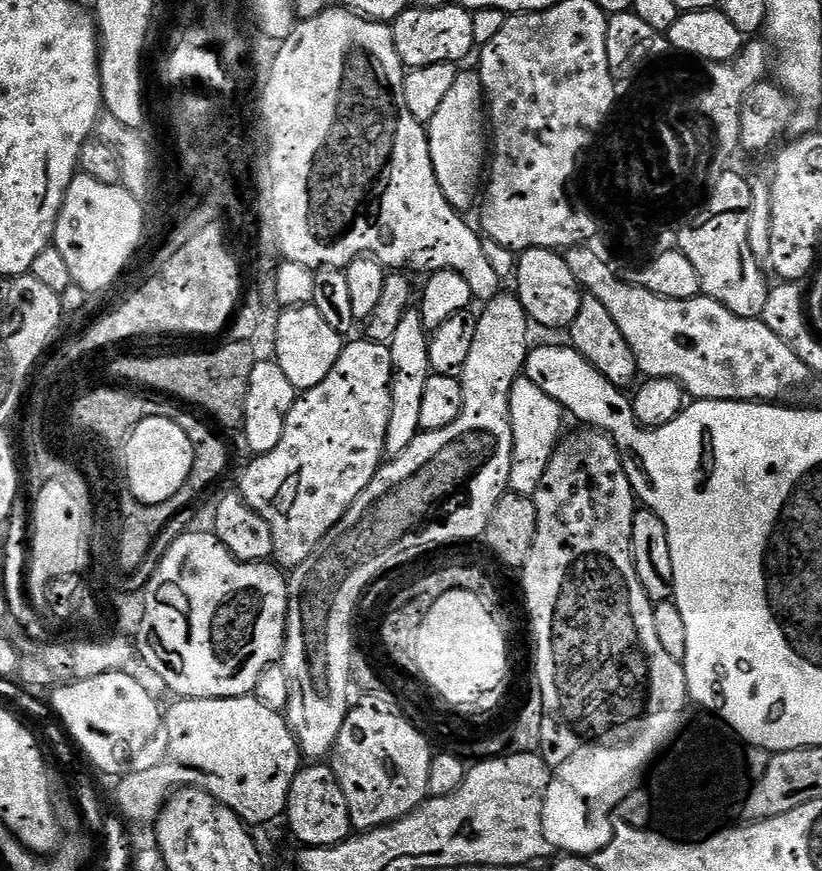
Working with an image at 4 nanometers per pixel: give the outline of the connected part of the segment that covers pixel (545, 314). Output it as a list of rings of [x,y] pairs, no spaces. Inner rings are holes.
[[[531,248],[519,253],[515,261],[515,282],[515,295],[520,297],[533,325],[567,329],[574,322],[574,318],[578,318],[582,289],[574,274],[570,274],[570,266],[559,251],[550,248]]]

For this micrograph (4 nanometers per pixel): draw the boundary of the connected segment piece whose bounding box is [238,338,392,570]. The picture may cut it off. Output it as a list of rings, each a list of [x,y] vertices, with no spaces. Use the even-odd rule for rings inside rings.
[[[367,338],[356,340],[353,344],[352,341],[345,343],[338,362],[334,362],[334,370],[330,370],[330,374],[326,374],[326,378],[322,378],[322,382],[318,382],[318,386],[305,388],[297,395],[290,414],[286,414],[286,430],[282,430],[282,442],[278,442],[278,446],[274,446],[274,450],[259,453],[245,466],[244,473],[240,476],[240,485],[238,485],[240,499],[250,506],[250,510],[254,510],[261,516],[266,522],[266,526],[270,526],[270,534],[274,538],[274,560],[281,569],[291,570],[297,568],[302,562],[306,562],[306,558],[310,558],[310,554],[314,554],[318,542],[322,542],[322,538],[326,538],[326,534],[330,534],[330,530],[339,522],[342,514],[346,514],[346,510],[350,510],[354,498],[358,498],[358,494],[362,494],[362,490],[366,490],[366,486],[370,486],[374,474],[386,456],[384,439],[390,418],[391,385],[392,359],[387,344],[375,344],[373,340]]]

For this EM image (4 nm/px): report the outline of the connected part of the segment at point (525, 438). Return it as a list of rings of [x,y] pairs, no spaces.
[[[518,382],[510,390],[507,414],[512,427],[509,489],[523,496],[535,497],[538,486],[542,482],[542,474],[546,474],[546,466],[550,466],[550,458],[565,431],[566,413],[557,400],[550,398],[550,394],[538,390],[538,386]]]

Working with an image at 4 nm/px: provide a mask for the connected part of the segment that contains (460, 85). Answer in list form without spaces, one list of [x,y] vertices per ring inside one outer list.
[[[457,71],[450,94],[442,98],[442,106],[438,106],[432,115],[426,131],[434,174],[438,178],[438,186],[442,186],[442,194],[446,194],[446,202],[450,202],[450,206],[457,210],[465,210],[475,200],[477,203],[482,177],[486,172],[486,101],[479,71]]]

